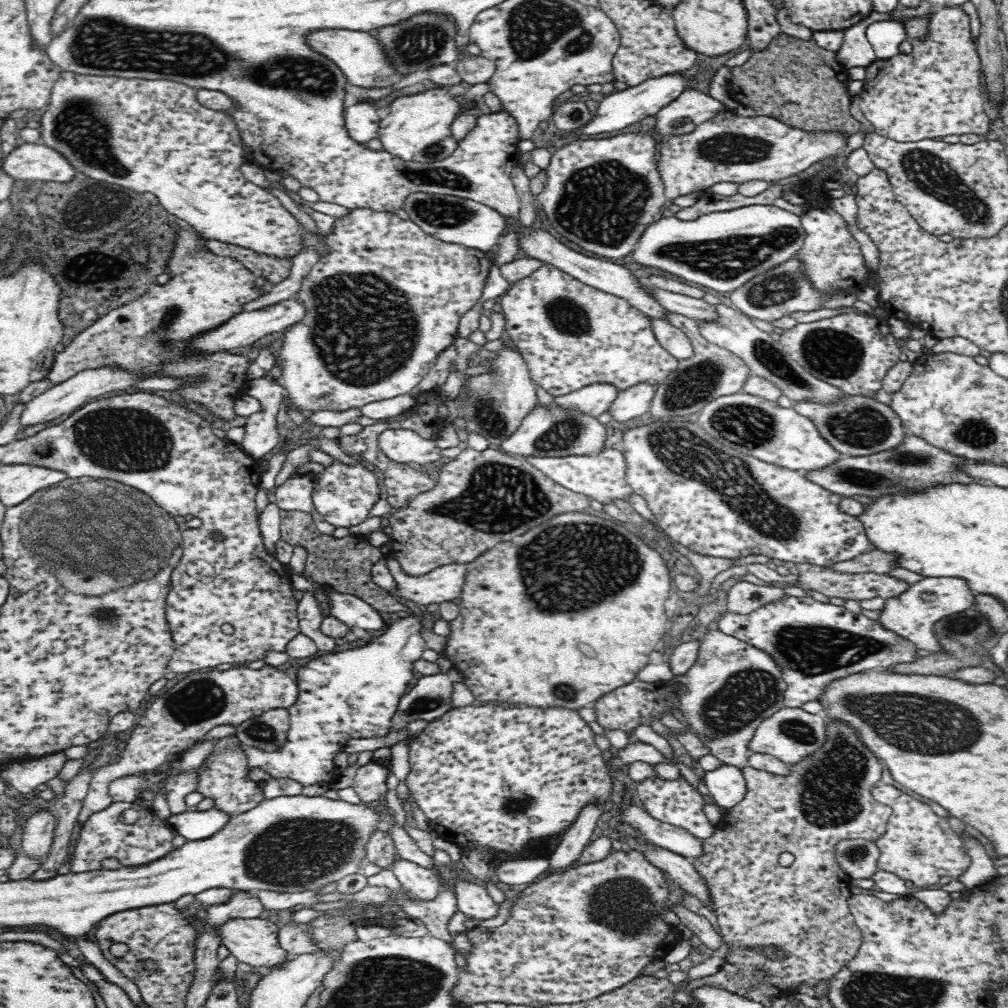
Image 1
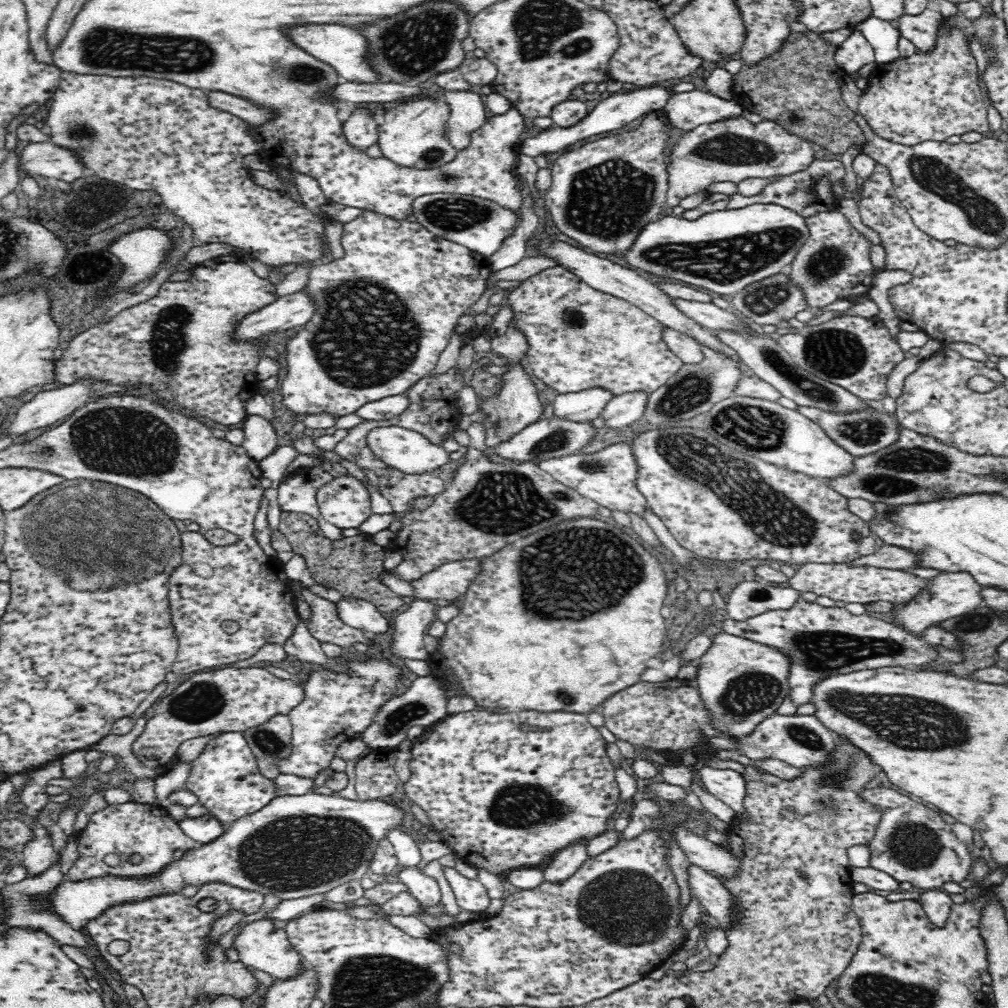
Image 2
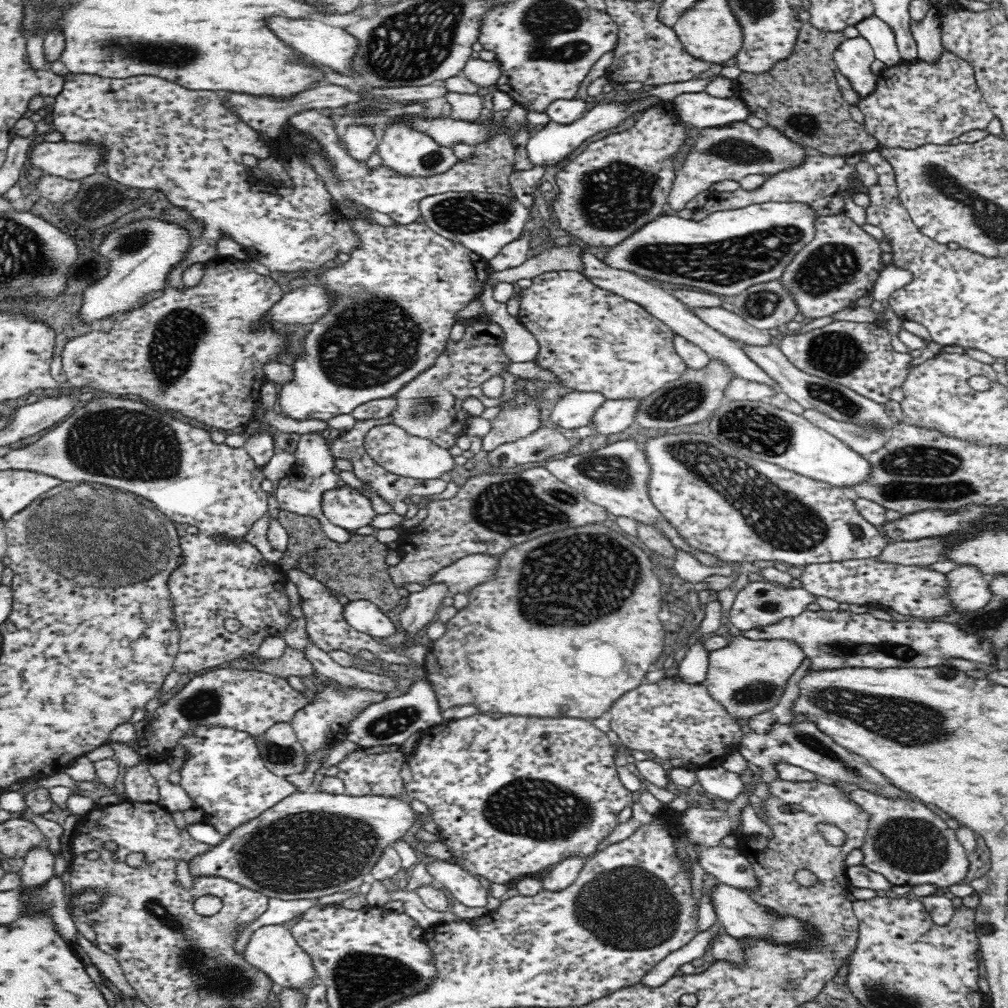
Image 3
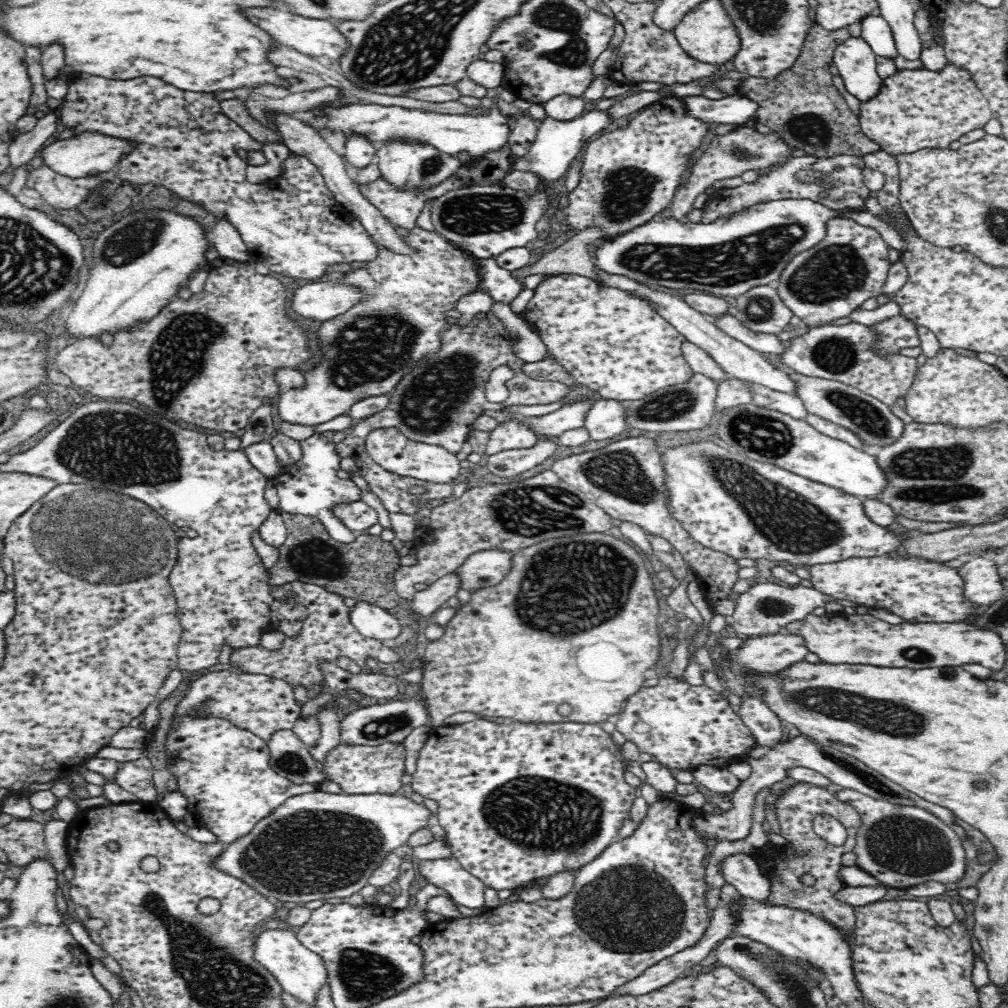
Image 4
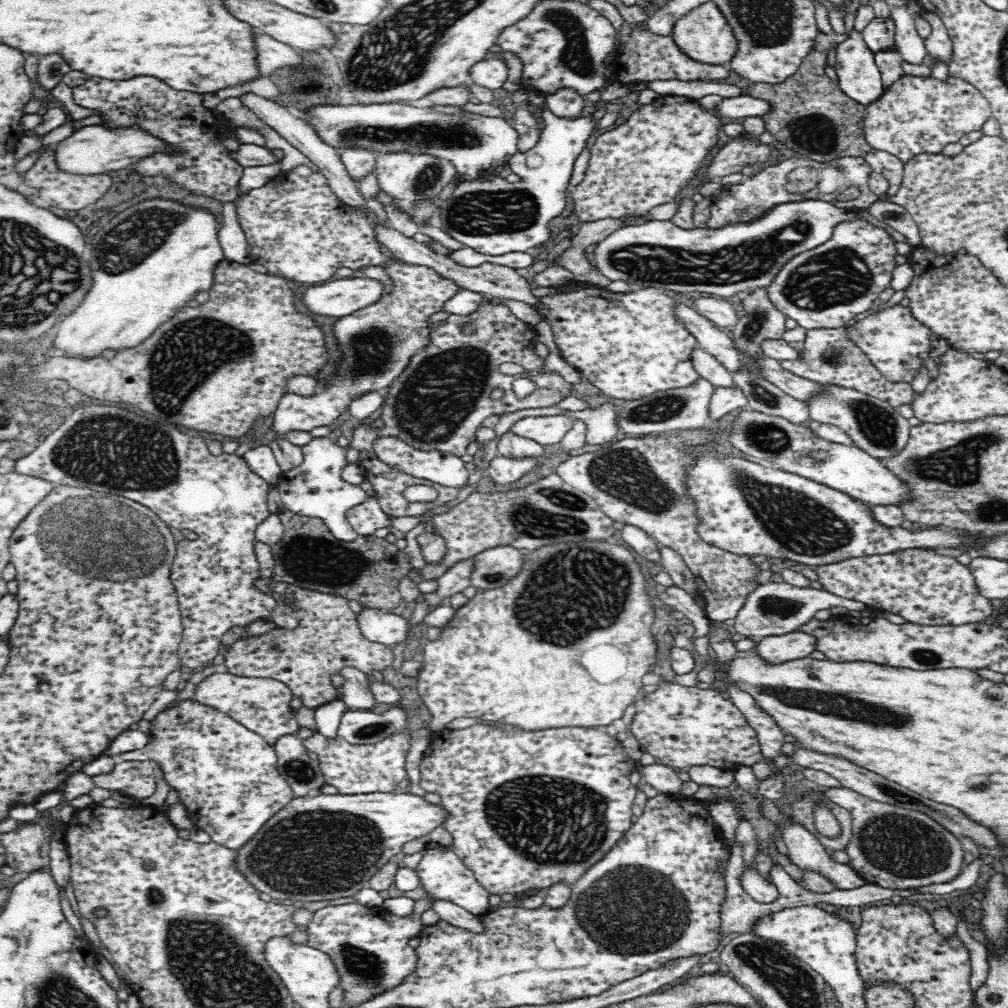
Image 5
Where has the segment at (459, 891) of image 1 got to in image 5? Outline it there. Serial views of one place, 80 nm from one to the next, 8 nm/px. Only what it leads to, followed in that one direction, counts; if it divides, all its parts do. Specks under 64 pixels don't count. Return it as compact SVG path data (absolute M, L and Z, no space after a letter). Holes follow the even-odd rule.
M450 848L448 852L428 850L415 870L420 877L424 890L434 896L435 900L452 902L479 917L487 911L493 910L488 904L489 893L478 882L474 873L465 868L460 858L454 852L451 852Z

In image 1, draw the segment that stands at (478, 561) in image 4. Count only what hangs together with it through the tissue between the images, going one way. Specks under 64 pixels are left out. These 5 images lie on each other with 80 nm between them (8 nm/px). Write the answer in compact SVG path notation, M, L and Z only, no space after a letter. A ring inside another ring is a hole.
M390 554L386 559L396 581L396 588L391 591L392 595L414 602L418 609L423 609L428 604L458 600L466 570L463 564L445 564L416 577L404 572L400 563Z

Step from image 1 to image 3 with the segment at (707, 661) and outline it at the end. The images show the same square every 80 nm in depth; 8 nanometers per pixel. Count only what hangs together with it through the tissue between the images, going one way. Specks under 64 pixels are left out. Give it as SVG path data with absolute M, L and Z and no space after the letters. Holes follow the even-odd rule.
M734 634L733 636L726 637L728 639L728 644L726 646L722 646L718 648L718 650L712 650L708 654L708 670L706 670L706 678L704 678L704 682L702 682L702 685L704 685L704 689L708 689L708 693L710 693L710 697L714 699L714 701L718 701L718 705L722 705L724 709L726 709L726 712L728 712L728 715L732 717L732 719L742 722L744 721L746 724L745 728L749 728L747 726L747 722L752 718L755 717L757 714L762 714L763 712L766 712L767 710L772 710L774 706L777 706L778 702L780 702L780 697L783 694L783 691L786 683L788 682L788 678L796 672L796 668L802 664L802 661L804 660L804 653L798 649L798 645L794 643L794 641L765 641L765 640L752 640L749 638L746 638L740 634Z

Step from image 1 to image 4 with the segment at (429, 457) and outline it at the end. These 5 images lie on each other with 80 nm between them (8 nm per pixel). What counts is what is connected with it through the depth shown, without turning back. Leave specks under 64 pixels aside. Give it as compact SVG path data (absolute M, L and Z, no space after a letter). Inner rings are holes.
M396 427L378 428L366 436L365 447L370 458L387 471L392 471L400 476L412 476L426 482L450 483L462 468L455 453L437 444L428 444L420 440L408 438Z

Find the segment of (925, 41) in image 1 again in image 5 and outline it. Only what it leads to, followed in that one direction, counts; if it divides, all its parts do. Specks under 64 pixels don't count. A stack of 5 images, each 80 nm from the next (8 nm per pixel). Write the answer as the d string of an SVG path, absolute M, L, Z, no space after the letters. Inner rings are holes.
M903 73L874 102L863 106L862 130L865 139L872 149L893 154L902 162L914 158L920 153L942 153L952 142L958 142L960 137L968 132L977 131L988 118L992 117L989 102L986 97L972 84L963 78L948 74L944 80L927 76Z

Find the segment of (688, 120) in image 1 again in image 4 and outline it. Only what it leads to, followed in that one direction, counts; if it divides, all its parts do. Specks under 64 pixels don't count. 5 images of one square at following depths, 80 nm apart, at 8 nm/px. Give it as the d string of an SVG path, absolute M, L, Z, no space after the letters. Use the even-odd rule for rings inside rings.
M736 93L720 100L706 98L703 94L680 96L686 113L709 124L742 125L754 119L756 102Z

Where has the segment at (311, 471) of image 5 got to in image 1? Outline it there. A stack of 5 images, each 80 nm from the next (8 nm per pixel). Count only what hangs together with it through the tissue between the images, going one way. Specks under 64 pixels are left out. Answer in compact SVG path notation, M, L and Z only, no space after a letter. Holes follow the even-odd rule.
M294 474L275 488L276 504L282 510L300 511L314 517L314 524L321 533L332 535L335 527L326 521L315 509L313 504L313 489L316 484L316 474Z

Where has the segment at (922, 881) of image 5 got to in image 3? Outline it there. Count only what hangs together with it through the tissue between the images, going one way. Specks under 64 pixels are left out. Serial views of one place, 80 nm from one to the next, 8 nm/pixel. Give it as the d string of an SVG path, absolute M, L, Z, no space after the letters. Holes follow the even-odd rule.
M857 789L849 792L852 802L861 806L868 814L871 814L869 822L868 838L862 846L864 864L866 868L882 874L896 886L920 886L932 884L937 887L948 887L958 884L967 875L970 863L967 851L957 840L955 830L948 827L944 819L930 810L930 807L920 800L913 801L899 796L887 796L870 790Z

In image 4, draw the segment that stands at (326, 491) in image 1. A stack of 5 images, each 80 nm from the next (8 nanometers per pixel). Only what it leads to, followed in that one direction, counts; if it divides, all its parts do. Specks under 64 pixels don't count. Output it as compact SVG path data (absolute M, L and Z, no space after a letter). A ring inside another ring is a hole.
M361 500L342 502L332 506L330 511L340 519L346 528L357 533L365 532L370 526L378 524L378 514L368 504Z

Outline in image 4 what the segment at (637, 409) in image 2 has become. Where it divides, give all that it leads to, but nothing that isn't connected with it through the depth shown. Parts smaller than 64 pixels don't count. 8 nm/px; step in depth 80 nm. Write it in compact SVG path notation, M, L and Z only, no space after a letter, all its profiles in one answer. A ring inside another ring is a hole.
M600 399L586 416L585 428L591 440L606 440L628 430L628 409L614 399Z

